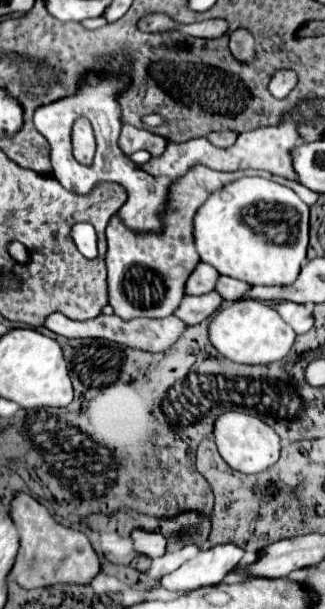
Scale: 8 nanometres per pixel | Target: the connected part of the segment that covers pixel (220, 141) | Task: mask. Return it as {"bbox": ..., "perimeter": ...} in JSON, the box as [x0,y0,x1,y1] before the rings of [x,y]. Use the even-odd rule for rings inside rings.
{"bbox":[206,131,238,147],"perimeter":[[[224,131],[224,133],[210,133],[210,135],[206,135],[206,139],[208,139],[214,147],[230,147],[230,145],[234,145],[236,137],[238,137],[238,135],[234,135],[232,131]]]}

